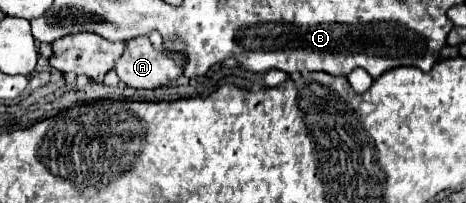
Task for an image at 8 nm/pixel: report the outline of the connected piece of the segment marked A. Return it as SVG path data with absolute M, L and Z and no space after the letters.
M140 36L140 38L126 42L126 50L124 50L122 58L116 62L114 70L116 70L118 78L130 88L160 88L160 86L176 80L184 72L184 68L171 58L170 53L186 55L185 48L178 38L172 41L163 41L162 49L158 50L150 44L148 36Z

